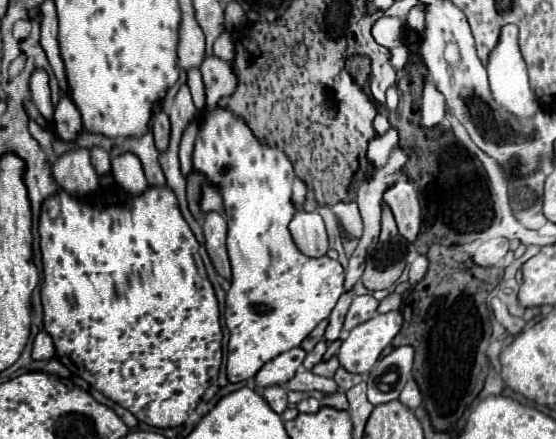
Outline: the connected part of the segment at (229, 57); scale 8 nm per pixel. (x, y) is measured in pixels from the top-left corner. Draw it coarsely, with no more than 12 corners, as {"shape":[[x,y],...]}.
{"shape":[[228,31],[214,41],[214,55],[234,61],[234,41]]}

